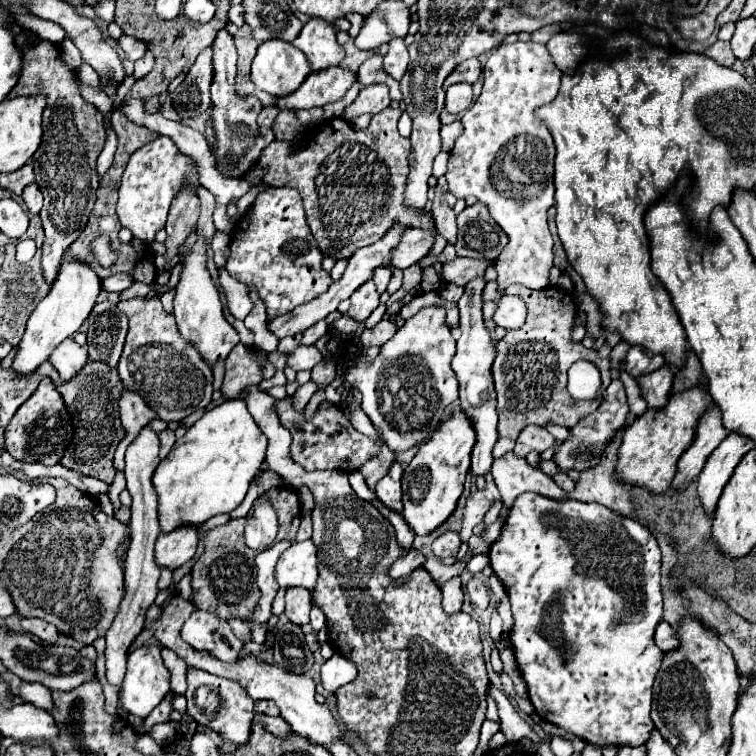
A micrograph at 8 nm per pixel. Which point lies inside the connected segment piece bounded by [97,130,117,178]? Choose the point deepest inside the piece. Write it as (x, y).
(105, 160)

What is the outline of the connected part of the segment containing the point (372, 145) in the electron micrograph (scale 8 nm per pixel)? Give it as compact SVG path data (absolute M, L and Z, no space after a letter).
M385 108L383 112L375 114L371 118L371 124L365 130L353 128L343 118L335 118L329 122L323 122L323 126L313 128L301 144L297 144L297 150L293 150L291 142L271 142L259 156L259 166L267 166L269 172L265 174L265 182L269 186L293 186L299 190L307 214L307 224L315 236L315 242L319 250L335 260L351 258L359 248L369 246L383 238L383 234L395 224L405 222L409 226L419 228L435 228L431 214L425 214L423 210L415 212L403 206L403 192L405 182L409 174L409 152L411 144L407 138L403 138L397 132L397 120L401 116L401 110Z

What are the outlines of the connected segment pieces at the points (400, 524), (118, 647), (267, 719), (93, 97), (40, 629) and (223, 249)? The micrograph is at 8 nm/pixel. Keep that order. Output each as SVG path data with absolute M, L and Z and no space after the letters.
M379 506L379 510L383 512L383 516L393 524L393 528L395 528L395 534L397 534L397 542L401 544L401 548L405 550L405 554L413 548L413 532L411 532L411 528L407 526L407 522L403 520L403 516L401 514L397 514L397 512L393 512L393 510L387 510L385 506Z
M145 426L137 438L129 444L125 454L125 480L127 490L133 498L131 504L131 546L127 550L125 560L125 594L117 612L117 618L105 632L107 638L107 680L109 684L121 688L125 676L125 662L127 662L127 650L133 642L133 638L143 630L145 624L145 612L157 598L157 580L159 580L159 566L155 564L155 542L159 534L159 518L157 518L157 494L151 484L151 476L159 464L159 436L149 426Z
M255 714L253 724L263 724L267 732L271 732L273 736L283 738L283 740L293 734L291 726L289 726L281 716L275 716L275 718L273 718L273 716L265 716L265 714Z
M77 80L80 86L80 92L86 103L92 104L101 114L111 112L111 98L102 90L93 89Z
M23 618L21 620L21 626L25 632L49 642L49 644L55 644L59 640L59 632L53 624L45 622L45 620L39 620L39 618Z
M215 232L211 248L213 248L213 254L215 254L215 258L213 258L215 266L223 268L225 262L227 262L227 258L229 258L229 236L221 234L221 232Z

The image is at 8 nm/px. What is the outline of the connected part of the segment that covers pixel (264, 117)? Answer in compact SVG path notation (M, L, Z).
M269 106L269 108L263 108L261 110L261 114L259 114L259 126L267 126L267 128L271 128L271 124L273 124L273 120L275 120L275 116L277 116L277 112L279 112L279 108L277 106Z

